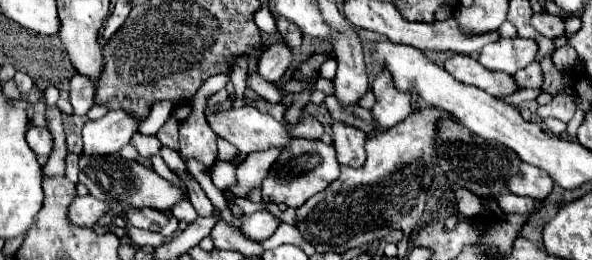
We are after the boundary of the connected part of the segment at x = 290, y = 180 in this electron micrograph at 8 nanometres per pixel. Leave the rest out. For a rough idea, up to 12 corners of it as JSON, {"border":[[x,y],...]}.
{"border":[[294,137],[262,183],[264,203],[292,209],[340,173],[336,151]]}

